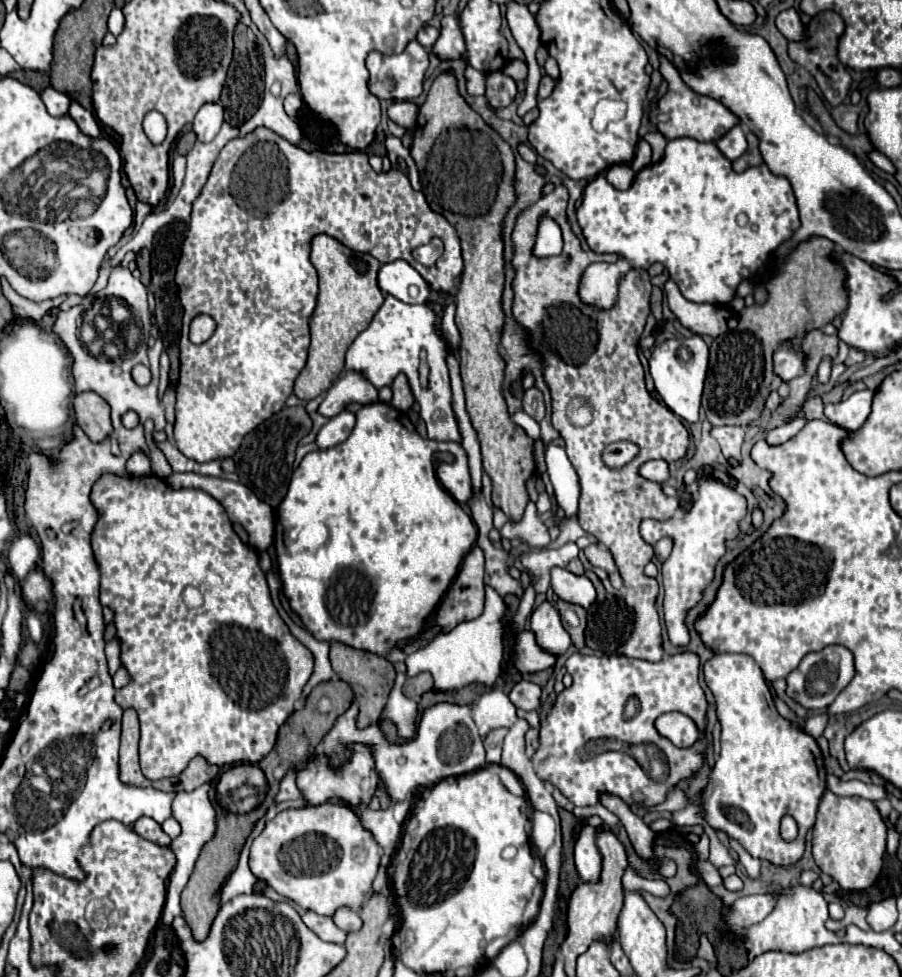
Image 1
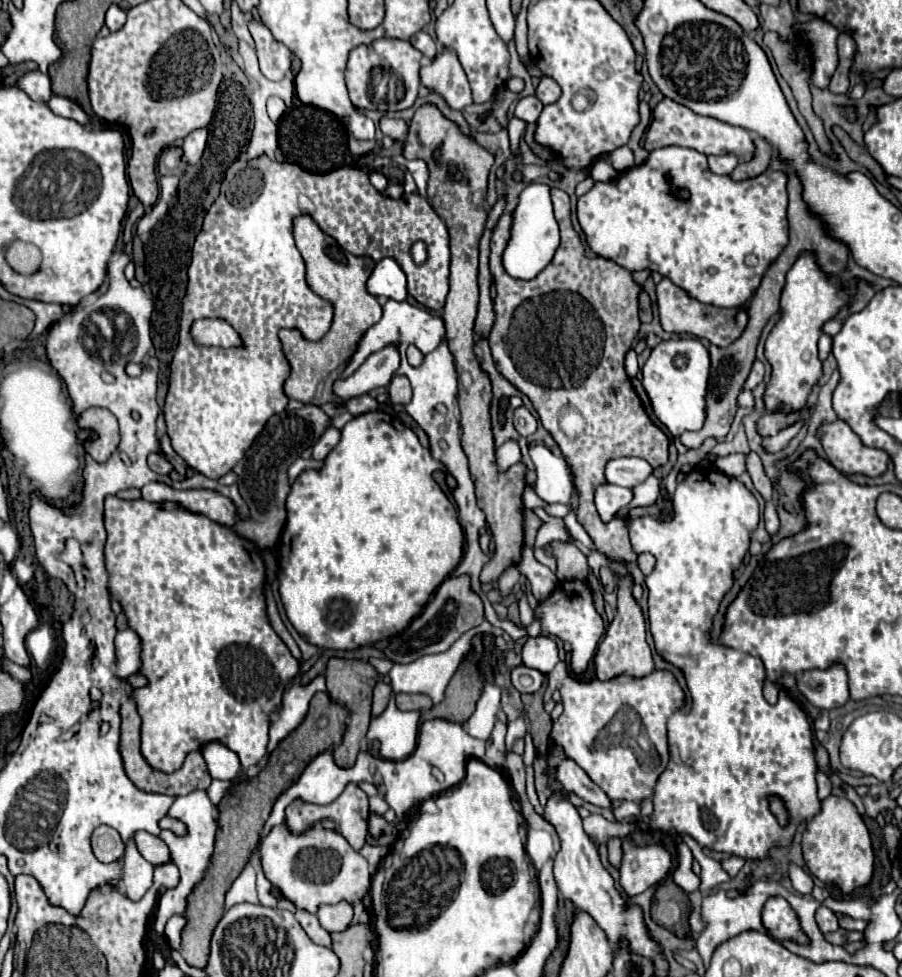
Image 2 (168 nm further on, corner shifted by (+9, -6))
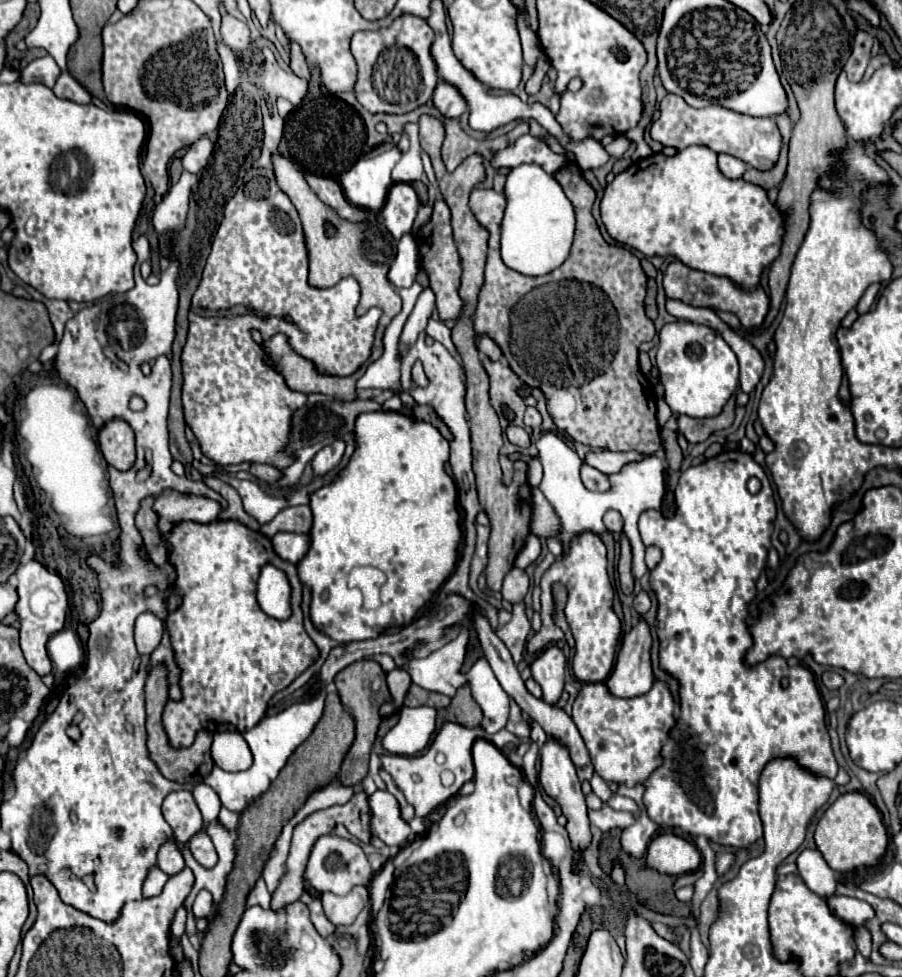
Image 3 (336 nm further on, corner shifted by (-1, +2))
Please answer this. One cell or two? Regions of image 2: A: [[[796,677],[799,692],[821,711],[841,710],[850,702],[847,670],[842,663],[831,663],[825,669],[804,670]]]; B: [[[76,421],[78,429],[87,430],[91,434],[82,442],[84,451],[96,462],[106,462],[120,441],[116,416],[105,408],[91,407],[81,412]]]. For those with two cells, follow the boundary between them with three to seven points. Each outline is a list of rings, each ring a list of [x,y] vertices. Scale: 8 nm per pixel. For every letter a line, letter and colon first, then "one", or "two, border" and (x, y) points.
A: one
B: one

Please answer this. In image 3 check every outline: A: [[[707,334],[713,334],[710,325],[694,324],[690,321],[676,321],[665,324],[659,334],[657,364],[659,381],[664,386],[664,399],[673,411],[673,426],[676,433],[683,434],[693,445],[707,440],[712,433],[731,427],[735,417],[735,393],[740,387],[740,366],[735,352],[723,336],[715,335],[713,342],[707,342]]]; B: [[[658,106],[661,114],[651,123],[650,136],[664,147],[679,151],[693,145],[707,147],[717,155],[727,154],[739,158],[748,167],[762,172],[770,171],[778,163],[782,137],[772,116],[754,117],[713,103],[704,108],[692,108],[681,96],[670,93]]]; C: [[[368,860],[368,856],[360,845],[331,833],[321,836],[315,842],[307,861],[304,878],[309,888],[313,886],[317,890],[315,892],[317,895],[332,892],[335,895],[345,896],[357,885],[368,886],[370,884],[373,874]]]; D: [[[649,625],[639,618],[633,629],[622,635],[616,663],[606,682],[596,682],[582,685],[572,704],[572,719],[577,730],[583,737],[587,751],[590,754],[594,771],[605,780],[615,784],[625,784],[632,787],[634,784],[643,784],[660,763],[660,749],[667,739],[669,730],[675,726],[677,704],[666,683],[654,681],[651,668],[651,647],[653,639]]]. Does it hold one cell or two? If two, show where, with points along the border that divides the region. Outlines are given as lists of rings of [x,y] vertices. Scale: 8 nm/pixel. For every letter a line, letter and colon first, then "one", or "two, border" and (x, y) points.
A: two, border (734, 395), (714, 416), (691, 418), (679, 414), (674, 418)
B: one
C: one
D: two, border (654, 681), (645, 693), (628, 698), (617, 697), (611, 694), (606, 689), (605, 683)

